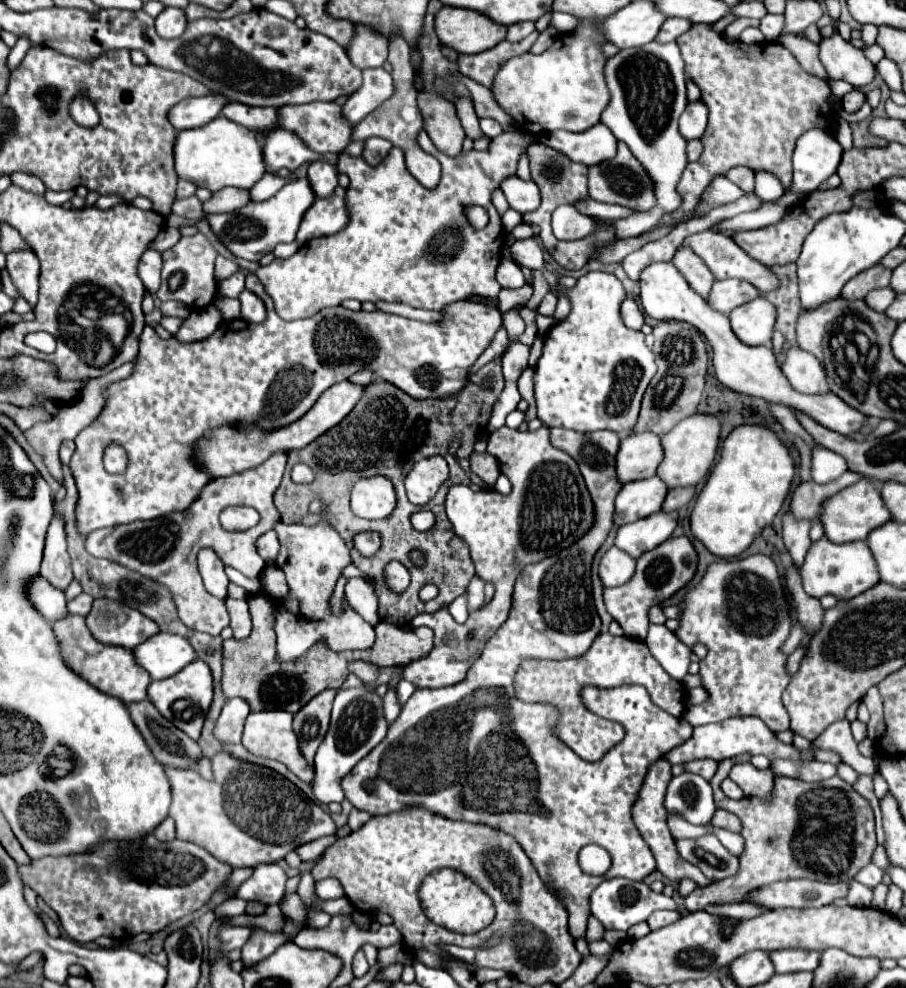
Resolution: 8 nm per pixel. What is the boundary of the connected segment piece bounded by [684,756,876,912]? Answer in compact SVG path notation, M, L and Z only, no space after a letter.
M750 756L719 762L710 785L716 807L736 814L742 822L746 848L740 856L740 868L736 876L724 878L714 886L694 888L684 900L688 912L702 910L708 904L738 904L750 890L778 880L808 878L820 882L850 882L872 860L876 848L872 806L842 778L834 776L816 784L800 782L798 778L776 778L770 800L757 797L733 800L723 793L720 784L738 760L750 760Z

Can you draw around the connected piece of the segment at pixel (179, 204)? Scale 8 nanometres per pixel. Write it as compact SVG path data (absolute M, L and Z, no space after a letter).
M188 196L188 198L176 200L172 206L172 212L186 220L196 220L202 216L202 202L198 202L196 196Z

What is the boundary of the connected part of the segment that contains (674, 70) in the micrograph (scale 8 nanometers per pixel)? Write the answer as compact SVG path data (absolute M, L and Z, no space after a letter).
M654 40L640 46L638 50L620 50L616 56L608 58L604 74L612 100L602 112L602 122L614 132L616 140L622 140L648 170L654 180L654 192L658 200L658 206L648 212L638 212L636 216L606 222L606 226L612 228L618 238L632 238L642 234L642 230L654 227L662 214L672 212L682 204L676 184L688 166L686 140L682 140L682 134L678 132L678 118L688 104L684 62L676 42L662 44Z

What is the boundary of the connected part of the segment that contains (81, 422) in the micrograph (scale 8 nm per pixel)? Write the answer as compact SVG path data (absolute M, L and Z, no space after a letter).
M128 362L128 364L124 364L124 366L116 368L116 370L112 370L110 374L106 374L106 376L102 376L102 378L94 378L94 380L90 380L90 384L88 384L88 388L84 390L80 402L76 402L76 404L72 404L72 406L64 406L64 408L60 408L60 412L54 414L52 420L48 420L48 422L38 422L38 424L34 424L32 428L28 428L28 430L24 432L26 440L30 442L30 446L32 446L32 448L44 458L44 464L46 464L48 472L50 472L56 480L62 478L62 464L60 464L60 458L58 458L60 444L62 444L64 440L74 440L74 438L78 436L78 432L80 432L82 428L86 428L86 426L98 416L98 412L102 410L102 404L104 404L104 400L102 400L102 392L104 392L104 388L106 388L106 384L130 376L132 368L134 368L134 362Z

